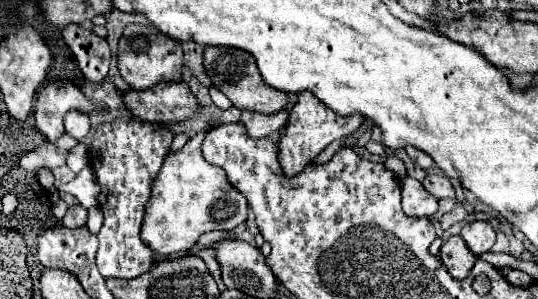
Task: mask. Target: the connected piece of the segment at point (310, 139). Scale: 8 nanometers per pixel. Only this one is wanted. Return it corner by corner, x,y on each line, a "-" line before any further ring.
301,92
289,112
287,126
285,126
281,140
279,140
279,154
277,156
279,156
279,164
283,168
283,176
287,176
287,178
297,176
303,168
313,164
313,160
333,140
349,136
351,132
355,132
361,126
361,122
363,122
363,116
345,116
345,118
337,116
335,112
331,112
331,108
321,104
321,100
313,92

